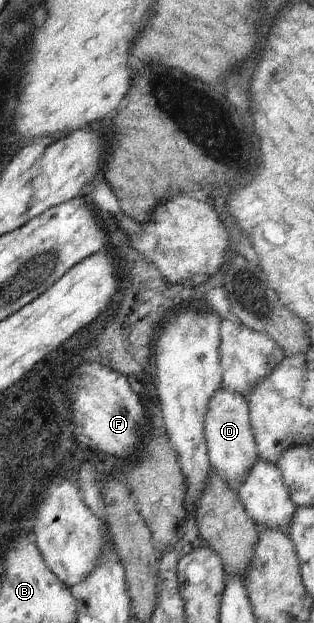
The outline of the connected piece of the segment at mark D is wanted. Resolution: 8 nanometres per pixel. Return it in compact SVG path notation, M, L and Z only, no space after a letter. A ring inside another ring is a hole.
M222 388L213 396L205 422L209 459L214 468L237 493L261 458L246 396Z

